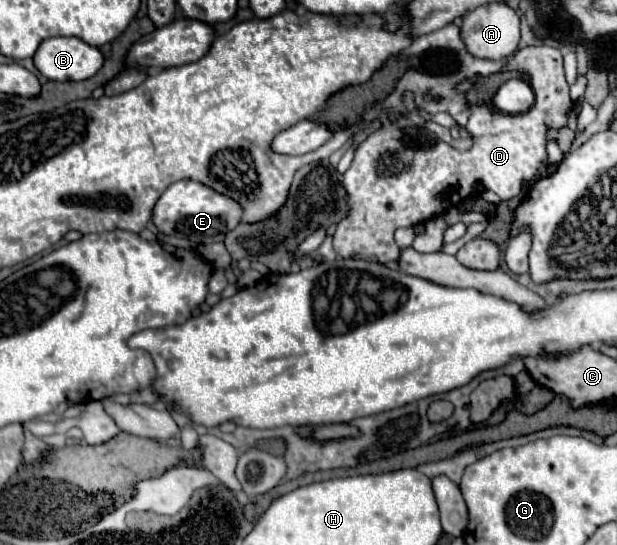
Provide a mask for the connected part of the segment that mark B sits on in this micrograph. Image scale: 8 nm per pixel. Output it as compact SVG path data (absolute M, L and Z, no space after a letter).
M50 37L40 43L32 61L50 81L84 81L96 75L104 55L76 37Z

